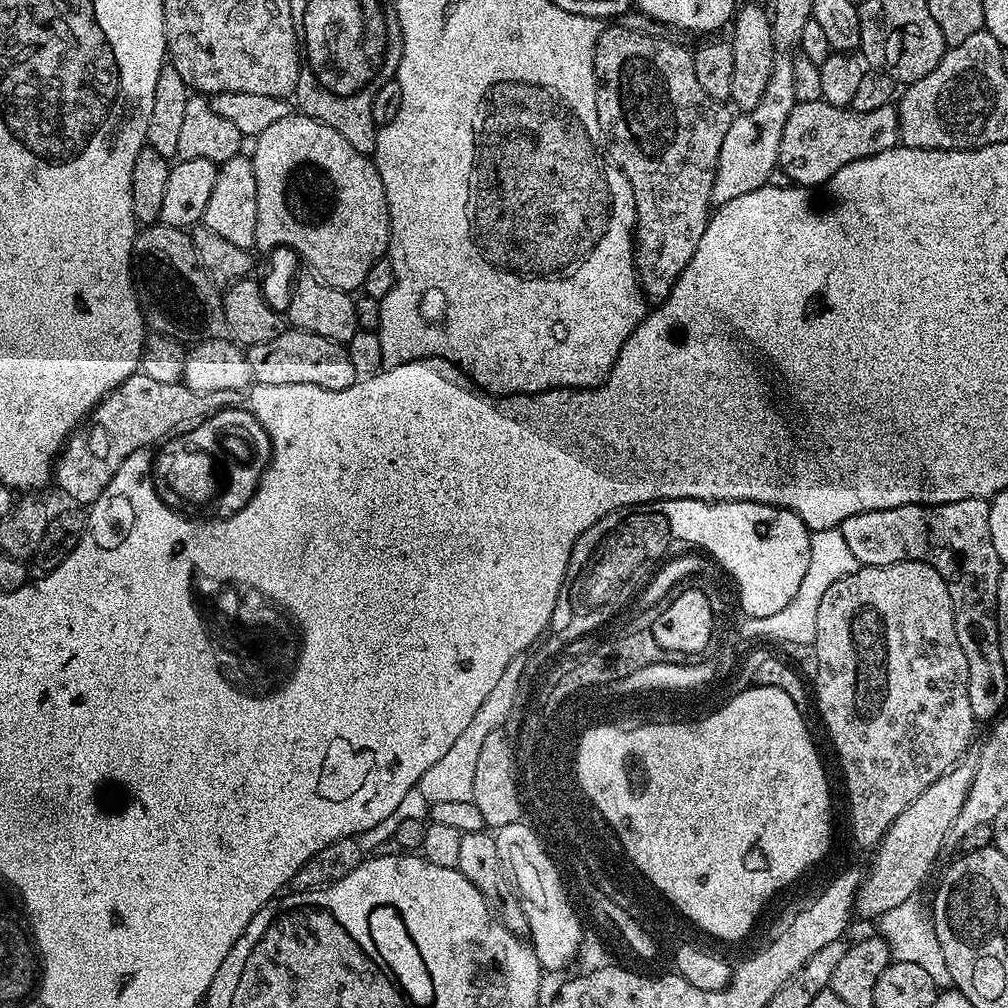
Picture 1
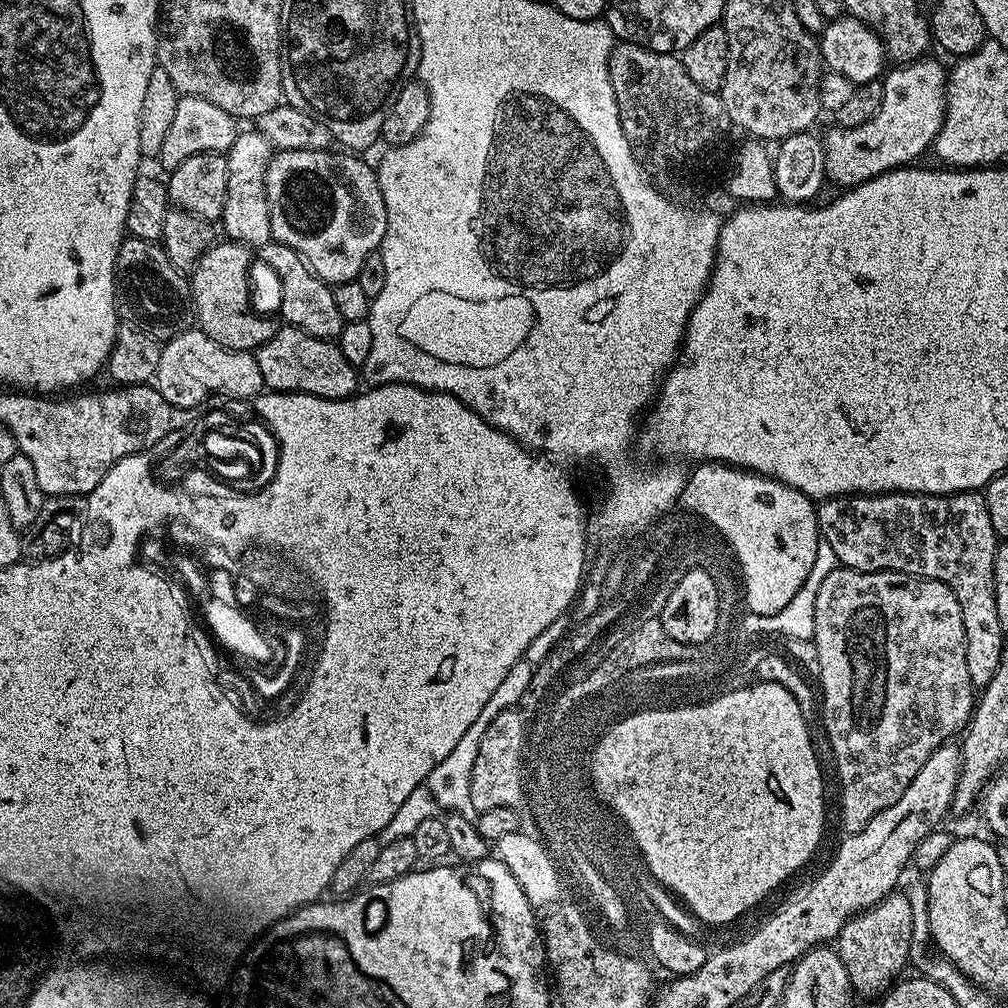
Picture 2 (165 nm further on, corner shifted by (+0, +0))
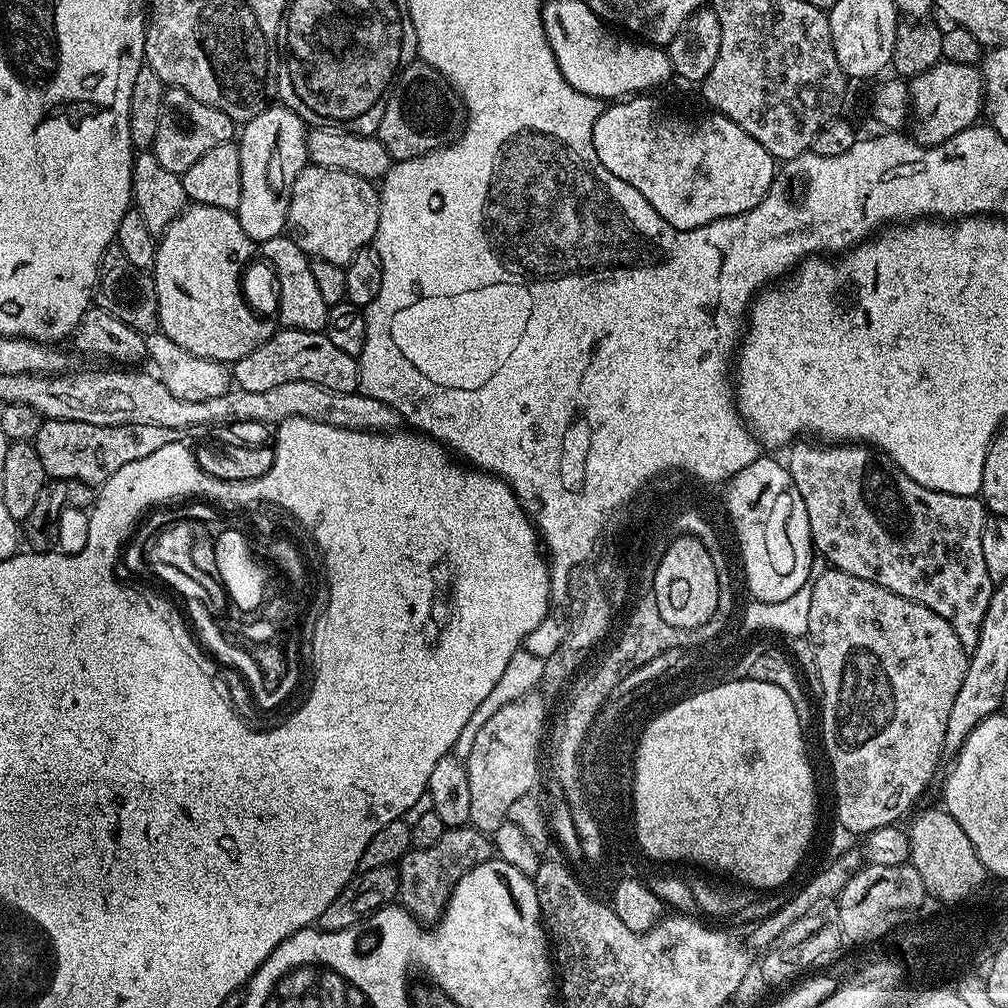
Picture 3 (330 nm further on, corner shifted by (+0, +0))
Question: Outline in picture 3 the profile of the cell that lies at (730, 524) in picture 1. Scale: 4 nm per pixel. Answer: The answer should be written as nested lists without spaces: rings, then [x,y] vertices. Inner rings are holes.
[[[761,455],[759,460],[755,460],[746,468],[733,476],[731,480],[727,481],[726,488],[728,488],[728,508],[726,507],[726,515],[734,518],[736,527],[740,529],[742,541],[742,558],[745,566],[747,566],[747,577],[750,578],[750,587],[755,589],[758,598],[766,598],[769,602],[776,600],[785,600],[790,598],[793,594],[798,594],[798,590],[802,590],[809,583],[812,576],[812,562],[814,559],[814,549],[812,546],[812,535],[810,534],[810,522],[806,518],[806,502],[802,502],[802,494],[798,494],[798,486],[794,486],[794,478],[790,478],[787,467],[783,463],[780,464],[776,460],[771,460],[771,455]]]

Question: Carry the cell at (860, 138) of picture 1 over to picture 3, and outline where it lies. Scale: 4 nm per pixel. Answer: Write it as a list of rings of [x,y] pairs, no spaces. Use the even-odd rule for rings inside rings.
[[[944,60],[930,70],[911,77],[910,89],[911,109],[918,118],[914,139],[925,146],[941,144],[954,138],[954,134],[973,127],[986,108],[984,77],[975,64],[955,64]]]

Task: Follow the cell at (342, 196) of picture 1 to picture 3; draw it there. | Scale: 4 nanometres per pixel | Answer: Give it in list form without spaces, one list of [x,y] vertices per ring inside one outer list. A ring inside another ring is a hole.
[[[309,166],[302,170],[302,174],[298,174],[296,180],[291,181],[292,197],[290,198],[290,210],[288,211],[288,228],[290,235],[300,249],[310,258],[325,260],[326,262],[334,262],[335,264],[348,265],[354,258],[354,254],[358,254],[358,250],[369,247],[376,239],[376,231],[378,230],[378,218],[380,217],[380,194],[377,185],[370,180],[363,180],[354,174],[346,174],[342,170],[330,170],[329,168],[318,168]]]

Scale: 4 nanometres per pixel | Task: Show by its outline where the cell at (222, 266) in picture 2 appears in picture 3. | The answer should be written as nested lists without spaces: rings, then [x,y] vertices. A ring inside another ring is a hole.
[[[192,204],[165,232],[159,233],[156,261],[150,275],[158,298],[158,328],[170,342],[198,358],[216,360],[228,366],[246,358],[250,350],[258,350],[278,331],[277,325],[263,315],[257,315],[244,300],[241,276],[254,256],[254,241],[242,230],[235,212],[218,210],[214,206]]]

